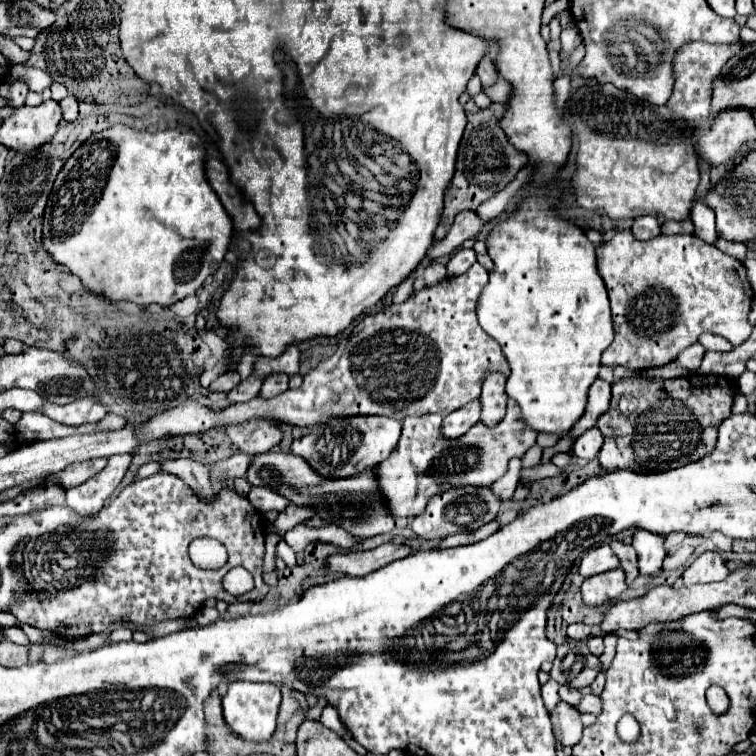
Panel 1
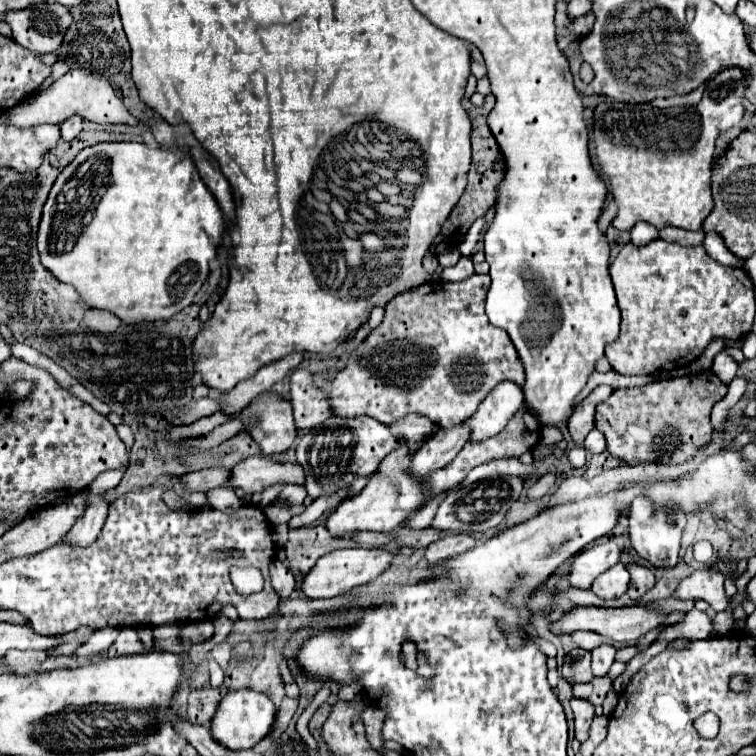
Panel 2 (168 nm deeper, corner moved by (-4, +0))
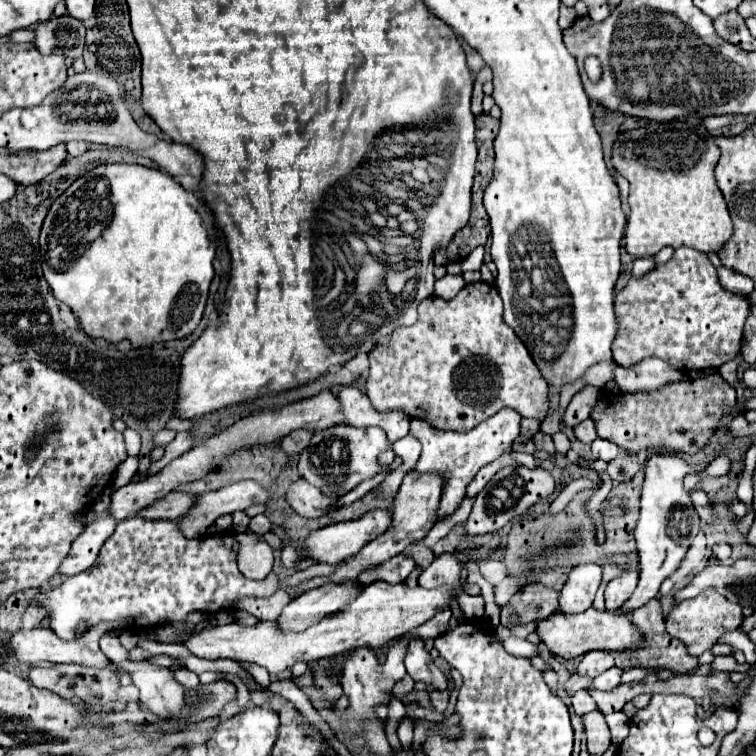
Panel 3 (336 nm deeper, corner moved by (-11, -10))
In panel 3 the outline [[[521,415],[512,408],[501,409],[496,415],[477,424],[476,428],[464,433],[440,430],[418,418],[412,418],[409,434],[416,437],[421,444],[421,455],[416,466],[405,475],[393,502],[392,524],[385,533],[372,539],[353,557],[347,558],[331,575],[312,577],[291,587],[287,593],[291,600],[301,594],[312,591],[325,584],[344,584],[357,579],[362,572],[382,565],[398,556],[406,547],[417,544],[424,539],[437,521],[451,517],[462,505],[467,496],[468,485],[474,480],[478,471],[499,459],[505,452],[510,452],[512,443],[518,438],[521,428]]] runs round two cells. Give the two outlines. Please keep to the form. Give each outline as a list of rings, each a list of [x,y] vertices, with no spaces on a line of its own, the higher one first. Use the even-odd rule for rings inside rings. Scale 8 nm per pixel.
[[[505,408],[496,412],[490,419],[477,424],[476,428],[464,433],[455,433],[432,427],[418,418],[411,419],[409,434],[414,435],[421,444],[421,455],[414,468],[415,472],[435,473],[444,479],[439,510],[436,511],[437,521],[447,519],[456,513],[467,496],[468,485],[482,467],[499,459],[505,452],[511,451],[513,441],[521,435],[520,420],[521,415],[517,411]]]
[[[414,469],[411,470],[411,472],[405,475],[404,480],[399,485],[397,494],[395,494],[391,527],[379,537],[372,539],[372,542],[364,545],[362,550],[358,551],[356,555],[341,562],[342,564],[336,567],[336,570],[331,575],[312,577],[312,579],[302,581],[298,586],[289,588],[287,593],[291,600],[297,599],[301,594],[308,591],[325,586],[325,584],[344,584],[349,580],[356,581],[358,575],[362,572],[372,569],[372,567],[377,567],[377,565],[382,565],[382,563],[392,559],[392,557],[398,556],[406,547],[420,542],[437,522],[436,511],[439,510],[443,486],[444,479],[441,479],[440,475],[435,473],[417,473]]]

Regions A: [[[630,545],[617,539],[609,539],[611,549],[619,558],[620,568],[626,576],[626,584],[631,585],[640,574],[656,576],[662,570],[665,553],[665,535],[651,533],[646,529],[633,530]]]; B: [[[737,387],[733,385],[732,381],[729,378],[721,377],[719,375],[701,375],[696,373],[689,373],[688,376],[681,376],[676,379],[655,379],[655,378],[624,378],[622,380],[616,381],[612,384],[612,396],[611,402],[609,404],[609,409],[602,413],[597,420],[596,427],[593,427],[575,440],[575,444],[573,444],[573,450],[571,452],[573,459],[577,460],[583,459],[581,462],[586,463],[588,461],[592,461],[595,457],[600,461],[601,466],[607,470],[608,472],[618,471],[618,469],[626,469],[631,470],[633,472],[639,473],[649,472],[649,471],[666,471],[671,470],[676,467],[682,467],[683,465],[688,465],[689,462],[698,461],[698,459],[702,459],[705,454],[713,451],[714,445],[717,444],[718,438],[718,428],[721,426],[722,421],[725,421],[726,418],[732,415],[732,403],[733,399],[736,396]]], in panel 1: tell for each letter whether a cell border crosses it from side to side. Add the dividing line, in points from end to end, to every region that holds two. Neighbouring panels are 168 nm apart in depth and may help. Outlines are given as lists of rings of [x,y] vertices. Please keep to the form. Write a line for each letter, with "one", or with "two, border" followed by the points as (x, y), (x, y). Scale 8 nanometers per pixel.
A: two, border (630, 544), (636, 553), (638, 571), (640, 573)
B: two, border (596, 427), (601, 431), (603, 438), (597, 453), (598, 457)

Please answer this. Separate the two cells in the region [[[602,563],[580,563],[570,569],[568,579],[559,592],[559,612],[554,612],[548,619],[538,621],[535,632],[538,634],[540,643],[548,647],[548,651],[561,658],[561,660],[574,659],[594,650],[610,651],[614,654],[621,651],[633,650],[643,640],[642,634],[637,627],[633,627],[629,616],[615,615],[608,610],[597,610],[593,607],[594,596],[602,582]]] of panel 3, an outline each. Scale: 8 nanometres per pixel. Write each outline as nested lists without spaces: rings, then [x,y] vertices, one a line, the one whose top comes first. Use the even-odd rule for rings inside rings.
[[[580,563],[570,569],[559,592],[559,613],[576,615],[593,607],[594,596],[602,582],[602,563]]]
[[[594,607],[576,615],[564,615],[554,612],[548,619],[538,621],[535,632],[540,643],[561,660],[574,659],[594,650],[610,651],[614,654],[633,650],[643,640],[637,627],[633,627],[629,616],[615,615],[608,610],[597,610]]]

